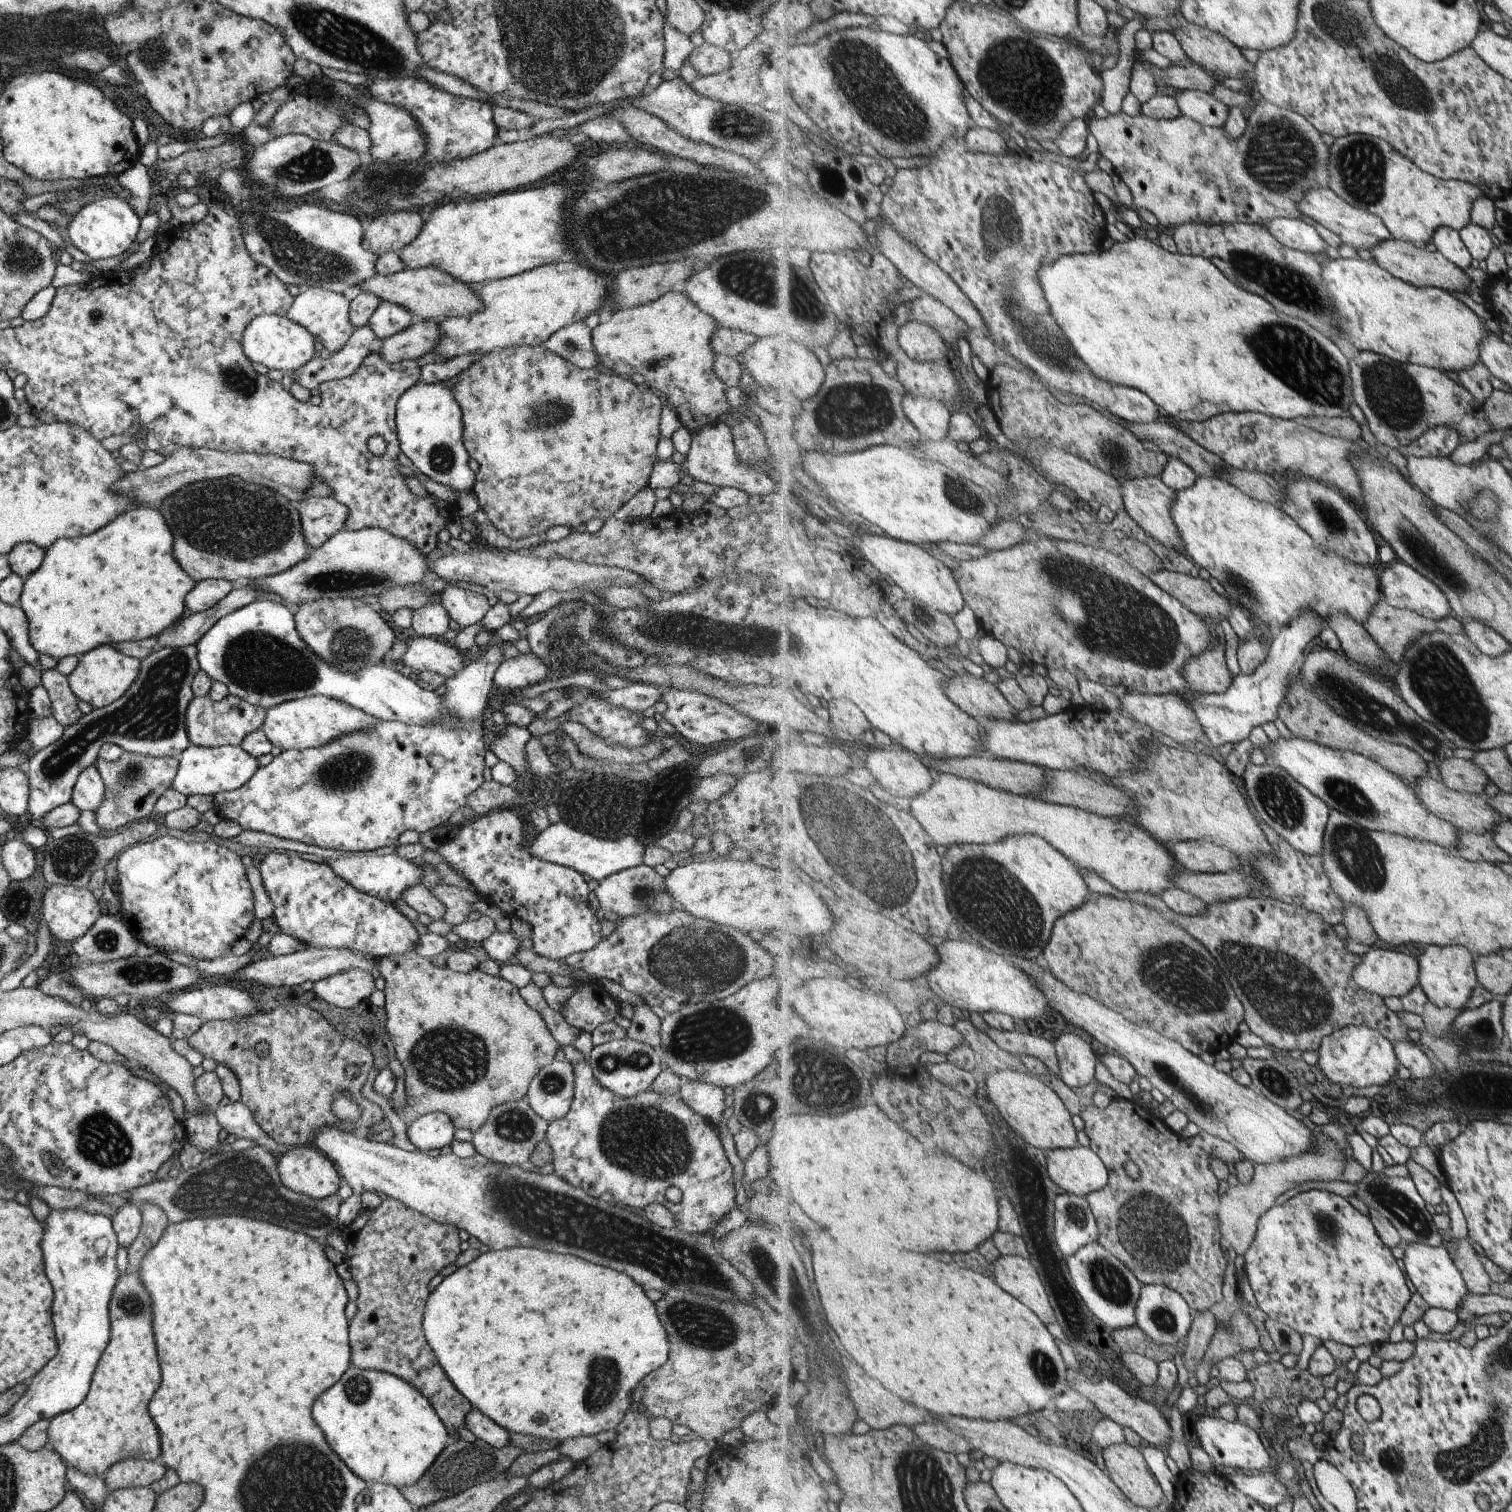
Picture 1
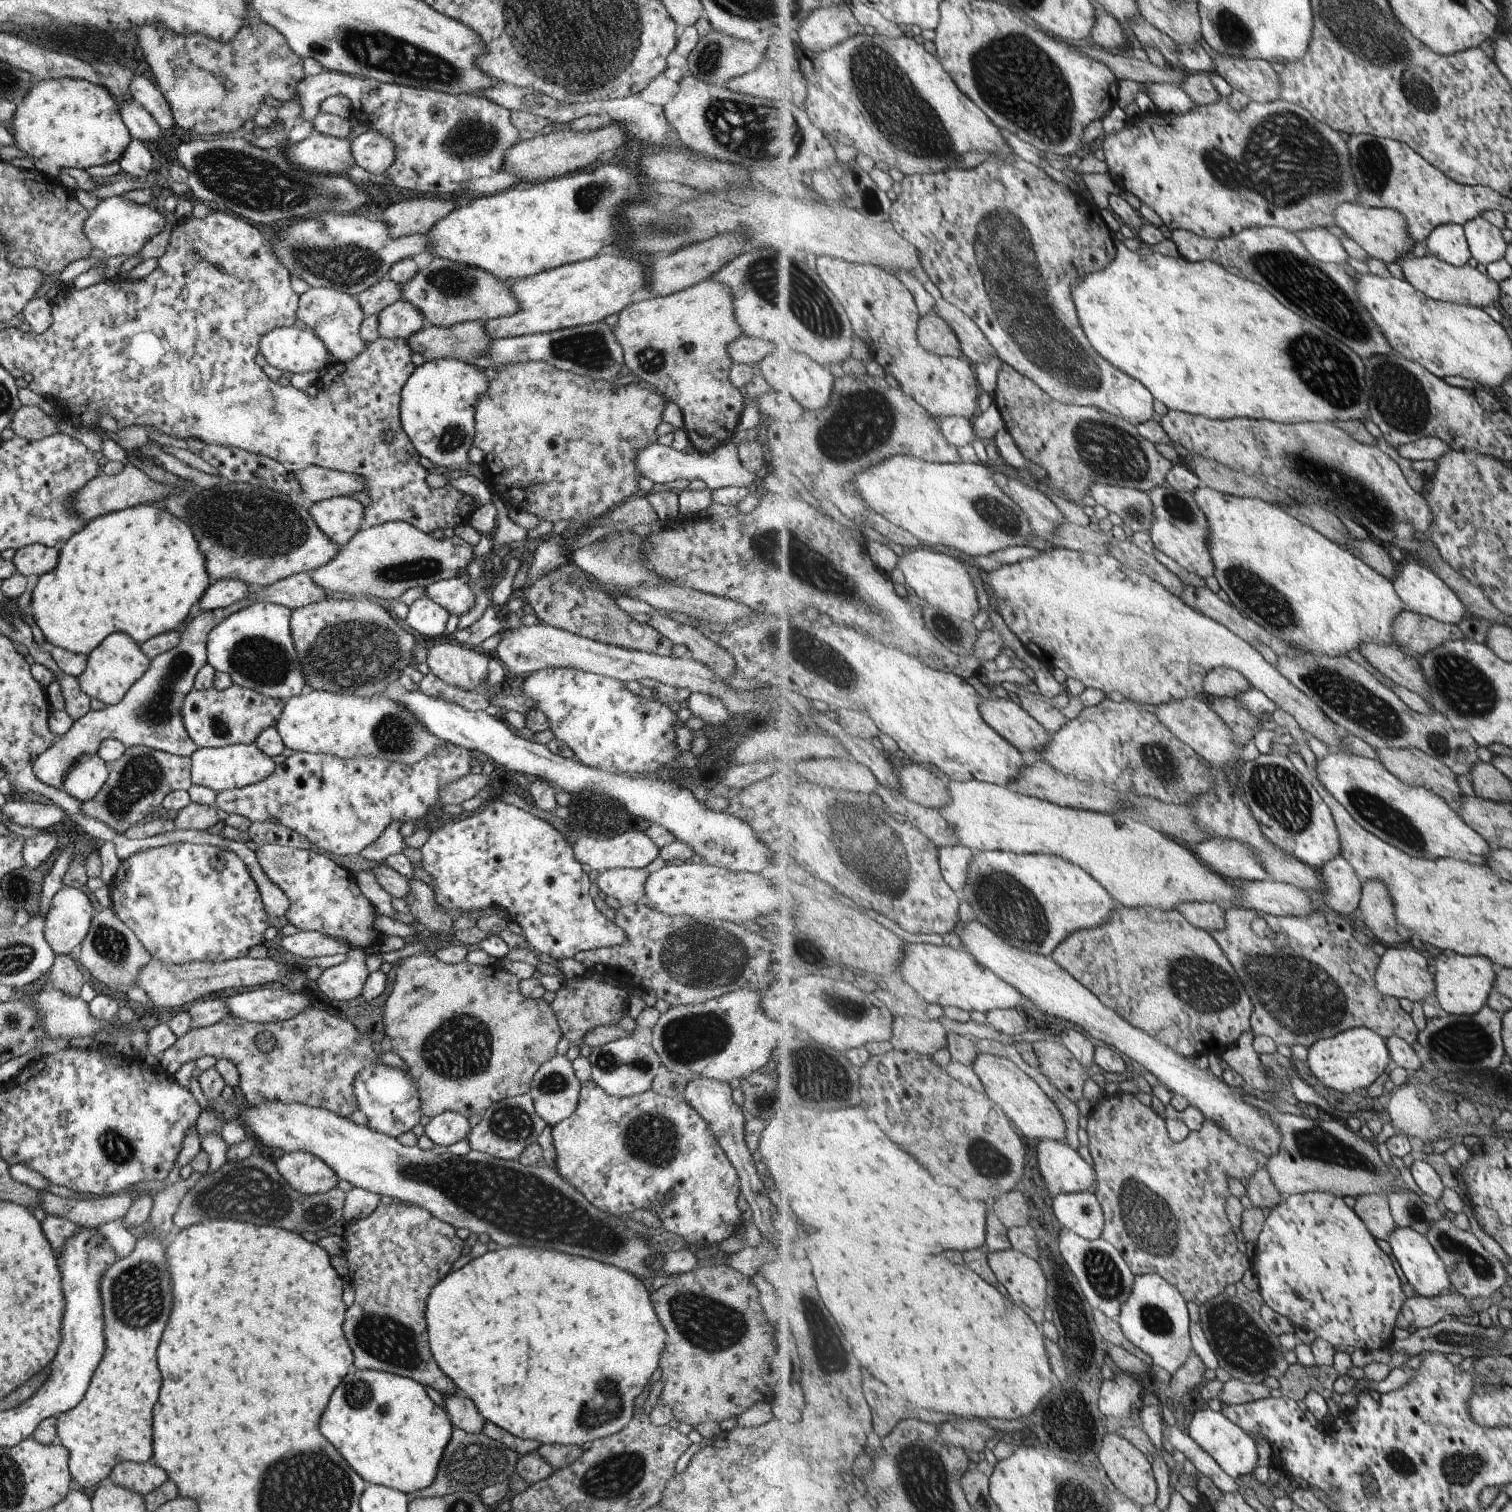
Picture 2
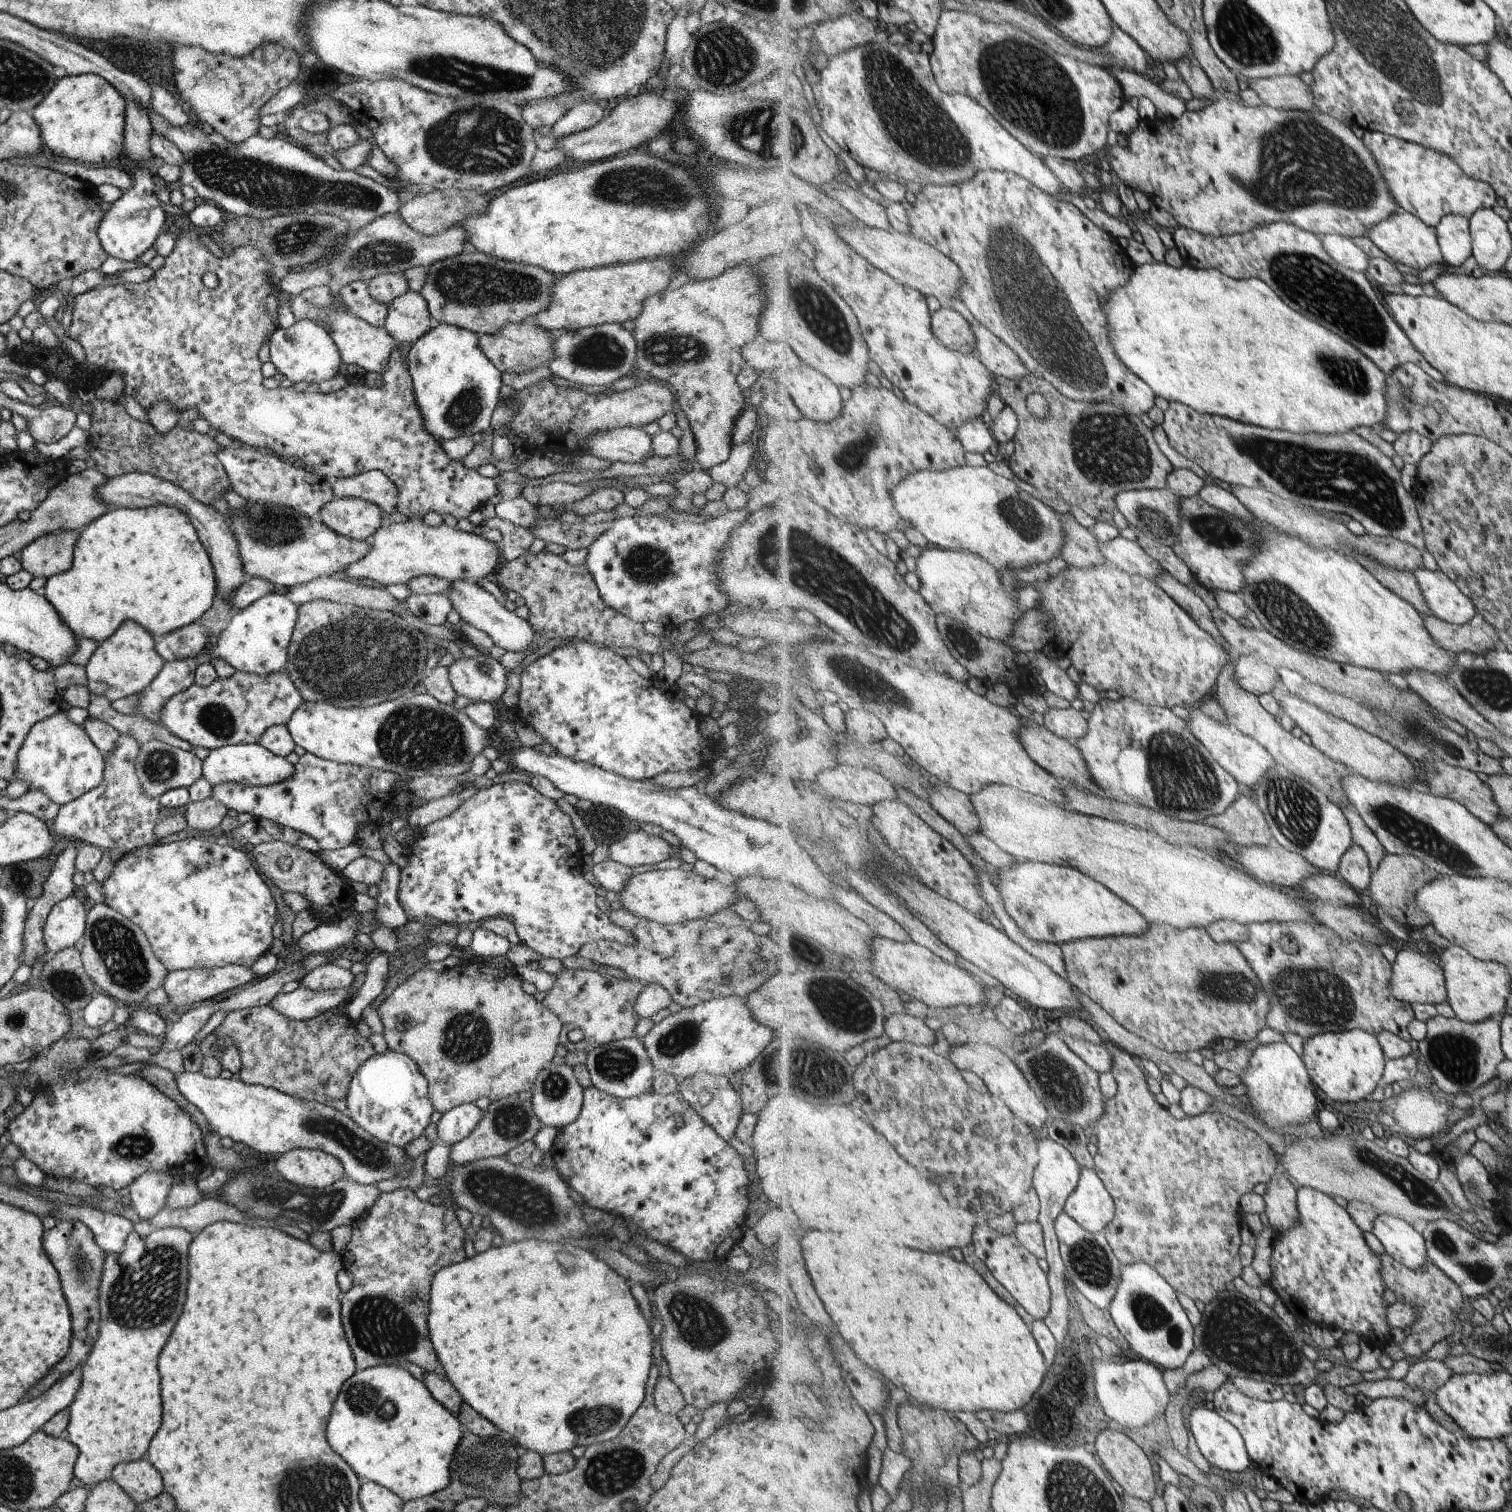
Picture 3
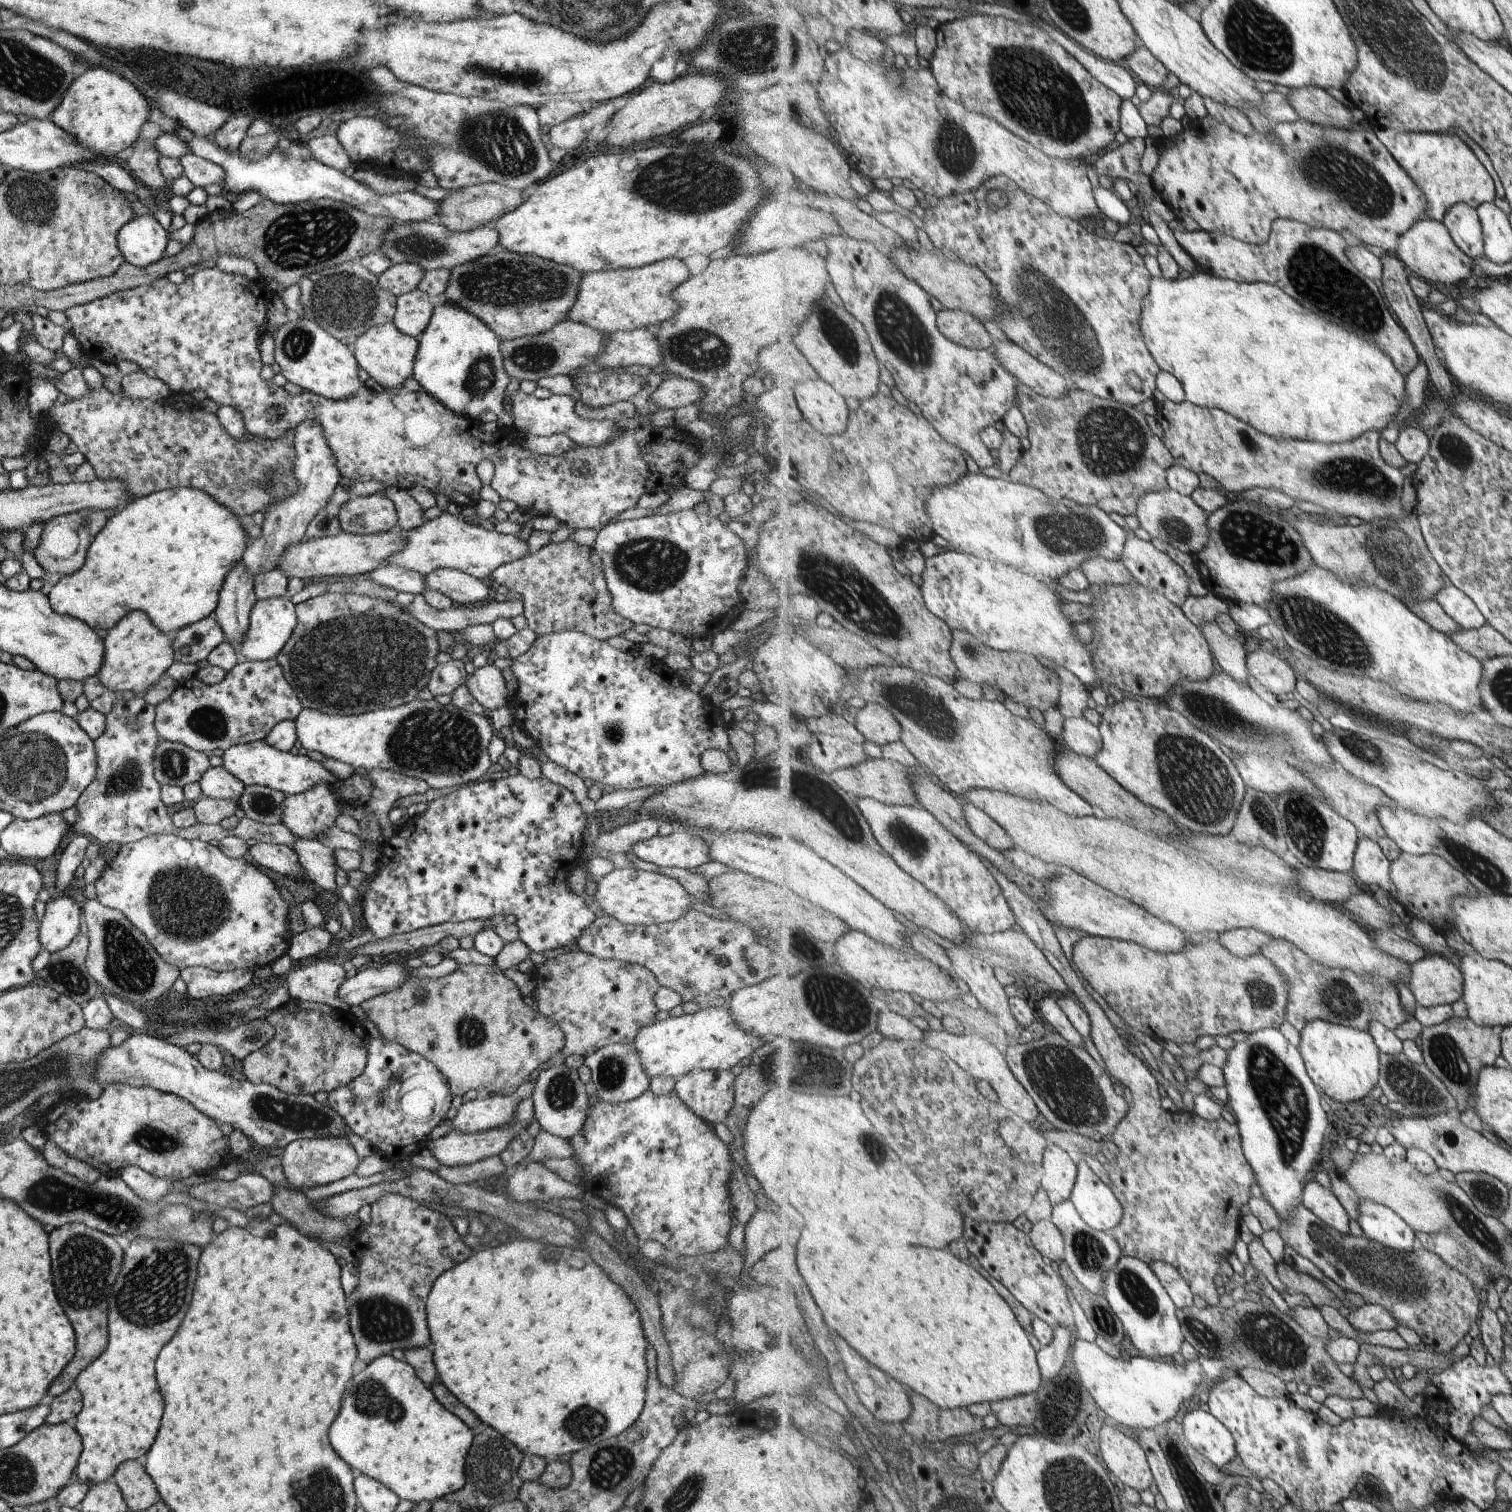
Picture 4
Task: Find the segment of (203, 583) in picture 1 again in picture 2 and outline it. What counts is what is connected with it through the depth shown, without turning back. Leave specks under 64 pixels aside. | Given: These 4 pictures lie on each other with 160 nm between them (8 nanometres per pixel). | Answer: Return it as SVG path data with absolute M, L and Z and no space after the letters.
M220 579L201 595L198 605L205 611L222 609L233 602L241 602L250 595L253 587L237 579Z

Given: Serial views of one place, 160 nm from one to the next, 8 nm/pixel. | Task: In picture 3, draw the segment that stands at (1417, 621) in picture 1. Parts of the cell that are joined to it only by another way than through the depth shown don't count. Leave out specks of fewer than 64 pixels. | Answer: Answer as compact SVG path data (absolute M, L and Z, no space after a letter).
M1481 613L1464 625L1431 615L1423 618L1432 637L1453 656L1466 652L1482 655L1487 651L1505 648L1494 626Z

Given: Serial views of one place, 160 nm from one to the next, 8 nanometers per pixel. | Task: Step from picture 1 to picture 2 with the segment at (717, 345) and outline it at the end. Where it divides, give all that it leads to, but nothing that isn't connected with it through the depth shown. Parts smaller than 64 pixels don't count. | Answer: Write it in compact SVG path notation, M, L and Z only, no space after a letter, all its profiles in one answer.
M739 335L733 339L726 349L733 364L739 363L751 367L755 367L764 356L777 350L774 344L769 341L746 335Z

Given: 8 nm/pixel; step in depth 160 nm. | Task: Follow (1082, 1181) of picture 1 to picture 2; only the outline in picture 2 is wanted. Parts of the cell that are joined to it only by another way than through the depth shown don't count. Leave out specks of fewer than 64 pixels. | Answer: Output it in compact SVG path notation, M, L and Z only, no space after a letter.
M1047 1139L1037 1144L1038 1167L1049 1194L1080 1193L1091 1188L1096 1169L1065 1140Z

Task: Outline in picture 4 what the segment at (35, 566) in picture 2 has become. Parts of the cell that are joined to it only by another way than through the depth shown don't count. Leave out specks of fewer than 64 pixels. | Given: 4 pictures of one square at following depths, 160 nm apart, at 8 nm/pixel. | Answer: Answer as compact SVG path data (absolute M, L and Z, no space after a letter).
M107 508L103 510L81 509L46 520L42 523L42 534L32 556L38 565L49 574L61 572L61 574L70 575L78 571L84 564L88 546L115 512Z

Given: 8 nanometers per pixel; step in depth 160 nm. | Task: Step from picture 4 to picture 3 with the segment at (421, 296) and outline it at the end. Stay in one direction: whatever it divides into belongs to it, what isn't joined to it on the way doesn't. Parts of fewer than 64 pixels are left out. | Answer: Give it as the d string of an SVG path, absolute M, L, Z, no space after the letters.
M407 290L388 302L387 308L383 326L398 343L414 343L431 329L431 316L419 293Z

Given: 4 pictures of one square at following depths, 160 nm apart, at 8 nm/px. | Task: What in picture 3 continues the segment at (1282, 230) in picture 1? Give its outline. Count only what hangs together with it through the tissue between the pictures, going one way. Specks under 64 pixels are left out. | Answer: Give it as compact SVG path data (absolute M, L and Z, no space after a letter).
M1322 235L1327 252L1344 267L1365 272L1370 267L1371 257L1367 256L1353 240L1341 235Z

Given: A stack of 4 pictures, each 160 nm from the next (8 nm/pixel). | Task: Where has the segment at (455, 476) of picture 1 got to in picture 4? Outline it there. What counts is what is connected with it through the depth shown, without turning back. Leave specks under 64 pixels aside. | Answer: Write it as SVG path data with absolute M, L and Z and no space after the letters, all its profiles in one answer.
M439 298L433 302L429 322L417 339L412 378L427 394L465 418L477 421L485 411L502 415L503 394L509 377L502 363L501 340L483 321Z

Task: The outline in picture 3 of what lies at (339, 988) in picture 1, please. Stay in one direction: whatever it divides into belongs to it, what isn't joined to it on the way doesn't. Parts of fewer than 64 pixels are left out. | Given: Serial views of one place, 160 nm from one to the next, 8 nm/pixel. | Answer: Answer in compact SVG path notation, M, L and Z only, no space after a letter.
M332 963L319 965L310 970L299 980L299 986L312 990L337 990L349 987L352 984L353 975L349 970Z

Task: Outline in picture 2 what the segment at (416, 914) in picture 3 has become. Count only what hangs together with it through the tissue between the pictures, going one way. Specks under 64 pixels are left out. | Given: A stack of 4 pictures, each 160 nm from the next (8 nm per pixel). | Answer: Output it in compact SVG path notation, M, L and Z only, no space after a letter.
M501 801L486 803L479 810L451 818L450 822L429 834L419 852L421 866L434 883L430 889L435 902L453 917L474 916L489 906L503 908L521 928L528 946L556 961L581 951L591 952L599 947L628 943L626 932L601 915L593 905L589 897L587 873L575 860L570 844L551 824L525 810Z

